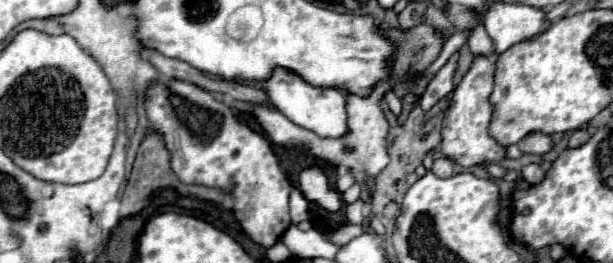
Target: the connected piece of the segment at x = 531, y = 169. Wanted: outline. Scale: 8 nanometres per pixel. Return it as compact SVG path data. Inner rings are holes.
M528 165L522 169L522 177L530 183L530 185L538 185L544 179L544 169L540 165Z

